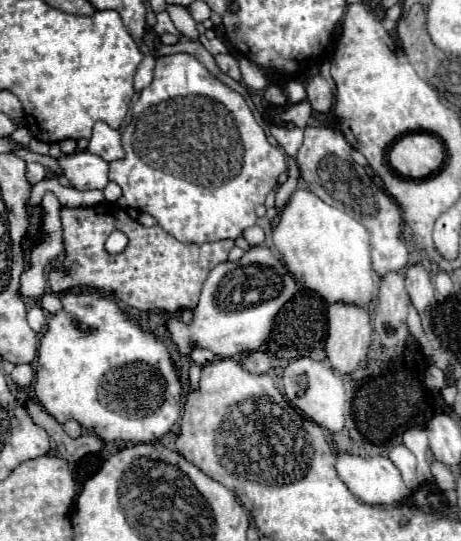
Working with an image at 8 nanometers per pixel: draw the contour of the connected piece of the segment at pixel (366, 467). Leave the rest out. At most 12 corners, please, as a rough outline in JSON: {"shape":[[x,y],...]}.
{"shape":[[336,455],[336,473],[368,505],[408,499],[386,457]]}

